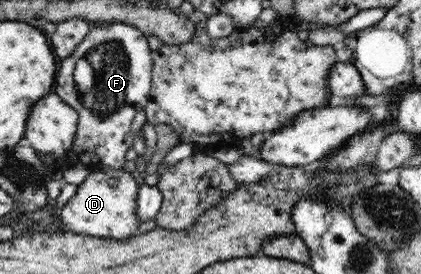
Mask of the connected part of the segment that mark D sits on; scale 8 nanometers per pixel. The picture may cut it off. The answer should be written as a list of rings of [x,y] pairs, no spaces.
[[[100,168],[89,173],[58,216],[66,230],[70,229],[73,234],[123,241],[138,234],[139,222],[136,217],[138,193],[138,183],[132,177],[131,170]]]

